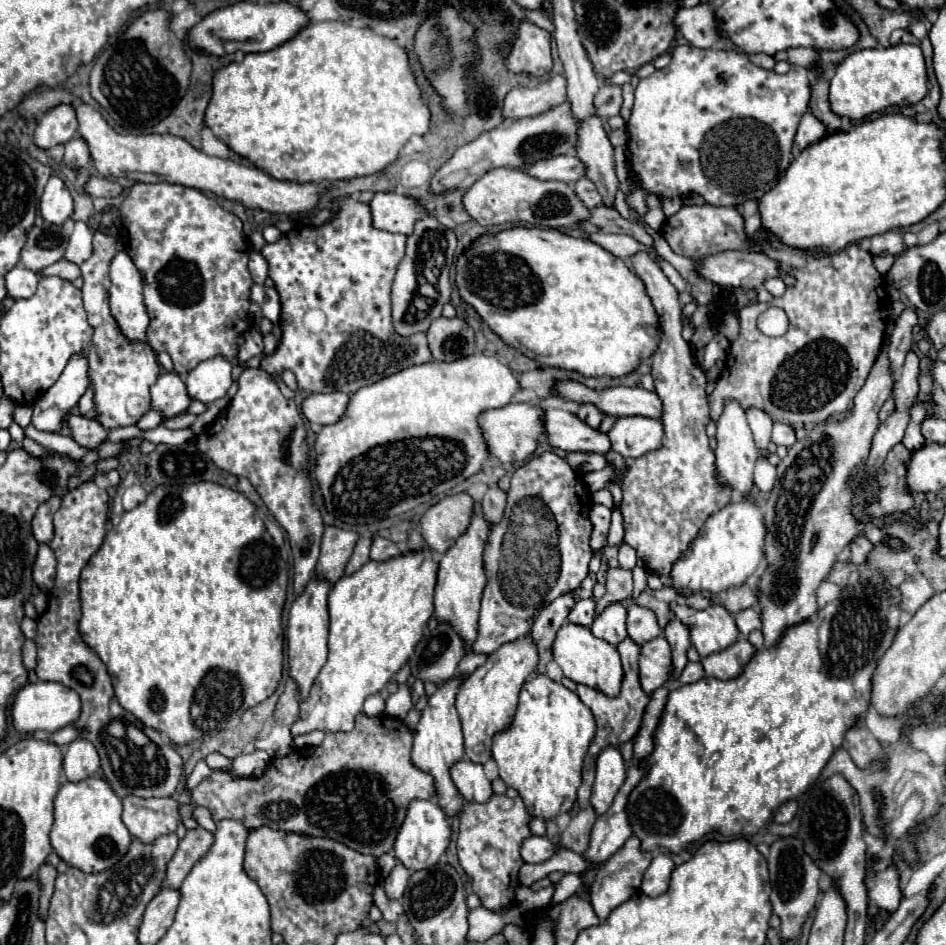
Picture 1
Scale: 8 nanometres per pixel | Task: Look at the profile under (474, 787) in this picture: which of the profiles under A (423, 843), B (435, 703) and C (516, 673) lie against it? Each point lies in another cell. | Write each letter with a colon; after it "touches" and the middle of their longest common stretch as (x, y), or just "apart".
A: apart
B: touches (453, 780)
C: touches (473, 761)

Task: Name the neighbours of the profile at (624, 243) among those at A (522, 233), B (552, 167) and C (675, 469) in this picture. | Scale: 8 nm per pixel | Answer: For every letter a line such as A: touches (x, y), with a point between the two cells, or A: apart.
A: touches (606, 249)
B: apart
C: touches (643, 251)

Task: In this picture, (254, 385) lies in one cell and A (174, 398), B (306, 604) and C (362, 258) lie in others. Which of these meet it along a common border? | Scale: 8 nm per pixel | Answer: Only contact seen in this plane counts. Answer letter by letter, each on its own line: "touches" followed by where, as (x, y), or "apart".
A: apart
B: touches (305, 586)
C: touches (267, 373)

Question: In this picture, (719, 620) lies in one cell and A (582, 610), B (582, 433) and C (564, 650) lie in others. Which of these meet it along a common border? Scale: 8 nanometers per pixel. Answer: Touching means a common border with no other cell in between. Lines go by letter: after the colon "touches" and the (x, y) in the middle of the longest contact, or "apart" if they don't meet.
A: apart
B: apart
C: apart

